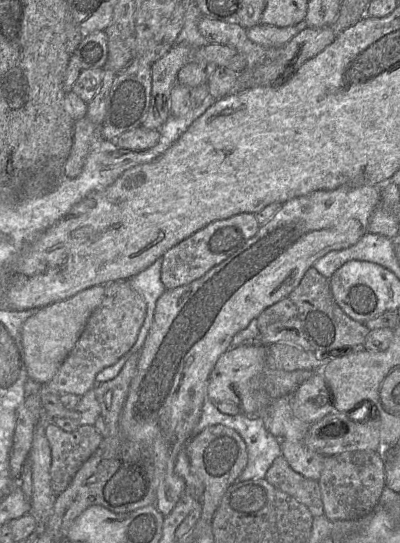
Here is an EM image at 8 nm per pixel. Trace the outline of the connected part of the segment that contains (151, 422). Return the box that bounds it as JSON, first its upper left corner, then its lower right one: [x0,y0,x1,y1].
[120,186,381,518]

